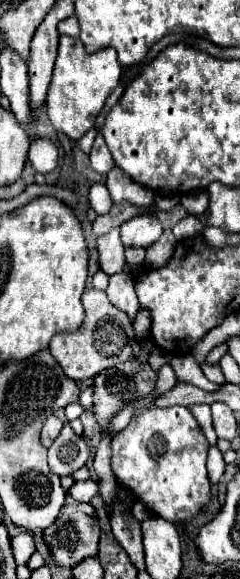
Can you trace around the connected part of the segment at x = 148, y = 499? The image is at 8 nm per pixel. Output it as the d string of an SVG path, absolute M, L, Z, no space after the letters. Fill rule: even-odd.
M150 407L138 413L126 429L110 441L112 473L138 503L152 515L170 523L186 523L200 515L212 499L212 483L206 469L208 439L186 407Z

